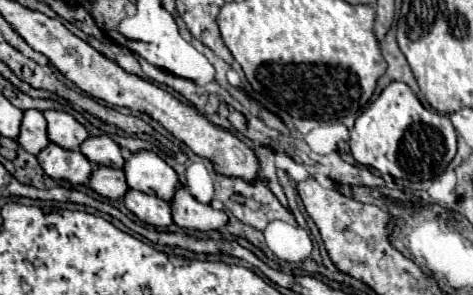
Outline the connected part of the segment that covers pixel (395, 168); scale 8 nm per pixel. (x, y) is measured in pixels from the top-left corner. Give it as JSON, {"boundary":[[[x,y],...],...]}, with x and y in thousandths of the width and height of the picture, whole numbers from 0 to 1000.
{"boundary":[[[831,275],[755,397],[738,498],[755,553],[789,566],[810,593],[856,614],[907,614],[928,600],[958,546],[966,519],[966,458],[945,390],[899,369],[865,288]]]}

